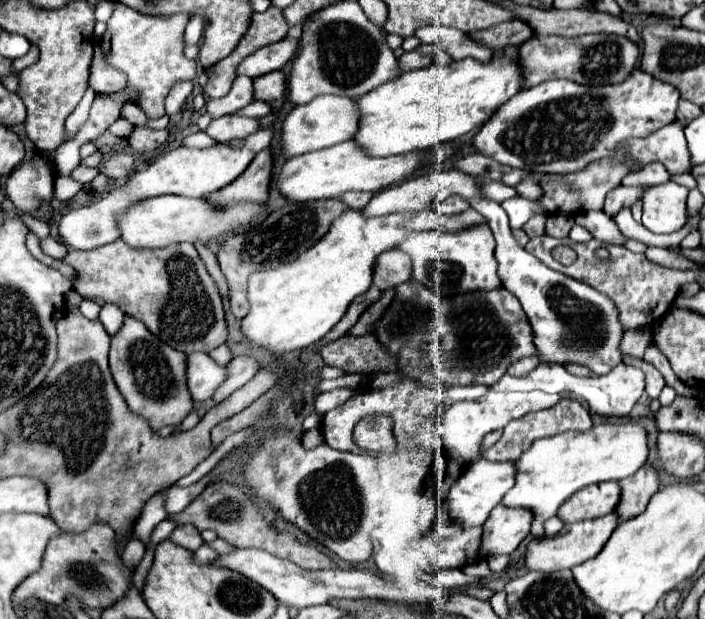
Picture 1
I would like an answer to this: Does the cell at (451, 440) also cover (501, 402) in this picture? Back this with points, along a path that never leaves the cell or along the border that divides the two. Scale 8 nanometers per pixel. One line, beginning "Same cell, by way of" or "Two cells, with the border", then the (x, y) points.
Same cell, by way of (495, 419)

